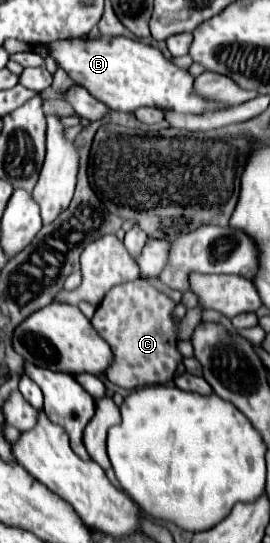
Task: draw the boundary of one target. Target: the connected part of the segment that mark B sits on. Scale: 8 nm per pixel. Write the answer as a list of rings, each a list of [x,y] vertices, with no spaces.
[[[99,36],[99,38],[67,38],[55,40],[47,46],[47,54],[61,66],[69,78],[85,86],[93,98],[111,110],[135,112],[141,106],[155,106],[161,110],[175,110],[181,114],[205,114],[219,106],[199,100],[191,92],[193,76],[171,64],[157,48],[125,36]]]

